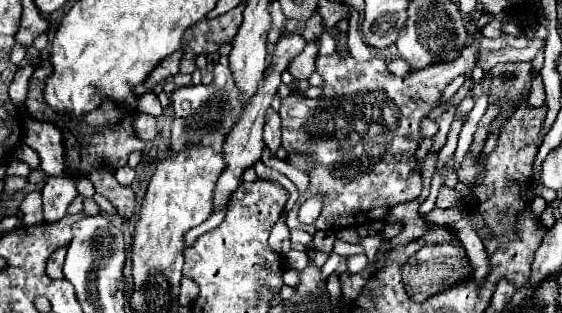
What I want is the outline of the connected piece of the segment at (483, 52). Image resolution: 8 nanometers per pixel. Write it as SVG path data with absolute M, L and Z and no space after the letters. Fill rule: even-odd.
M501 35L495 41L481 36L465 45L461 55L453 61L433 63L405 77L393 75L379 57L359 63L353 57L343 57L339 47L335 47L331 55L319 55L317 73L323 77L323 93L317 99L285 97L281 99L279 109L285 151L313 155L319 165L315 173L307 173L309 187L287 217L289 229L303 229L311 235L321 229L351 229L381 221L395 205L417 199L423 189L421 175L415 171L415 149L421 141L419 123L437 105L443 89L457 75L465 75L465 69L477 67L477 63L481 63L483 71L489 71L497 63L531 61L541 49L545 49L545 41L529 39L525 35ZM339 139L351 139L349 151L345 151L345 147L343 151L339 149ZM313 191L325 195L325 205L319 221L303 225L297 219L297 211Z

